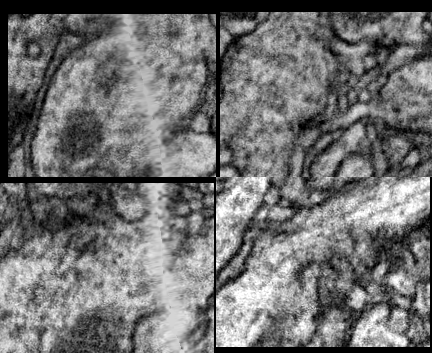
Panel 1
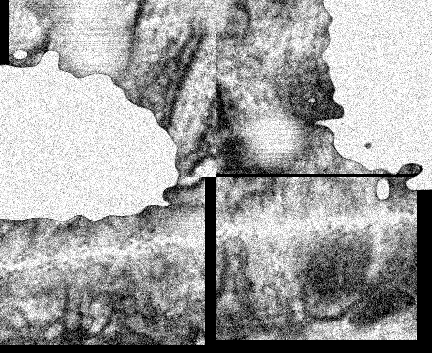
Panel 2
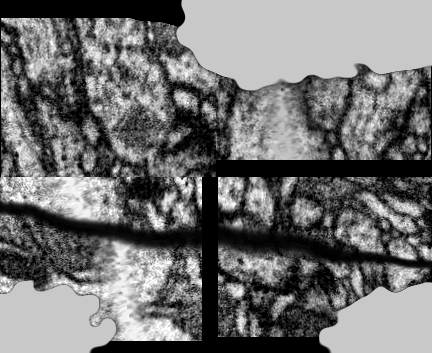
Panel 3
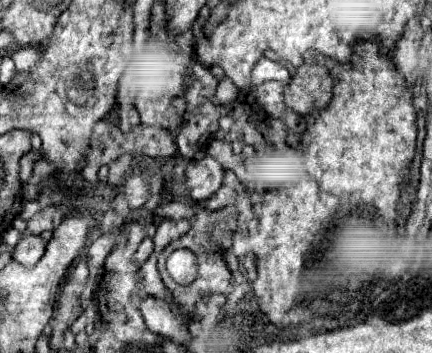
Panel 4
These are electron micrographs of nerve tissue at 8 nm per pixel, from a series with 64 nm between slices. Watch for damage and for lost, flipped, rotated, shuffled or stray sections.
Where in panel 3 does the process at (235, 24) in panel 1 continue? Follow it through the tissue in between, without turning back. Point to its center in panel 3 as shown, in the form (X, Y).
(234, 289)

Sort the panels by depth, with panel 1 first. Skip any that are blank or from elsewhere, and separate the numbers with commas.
1, 2, 3, 4

